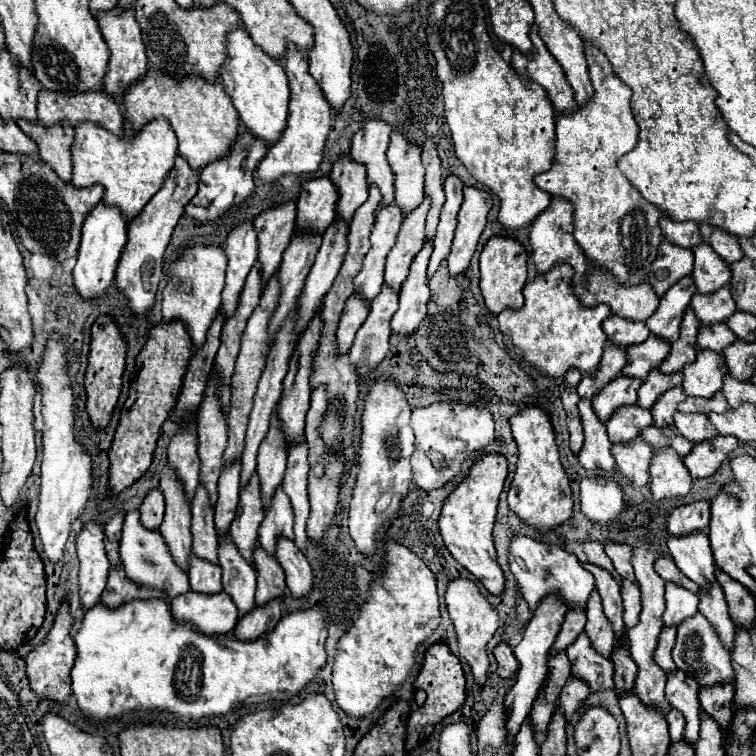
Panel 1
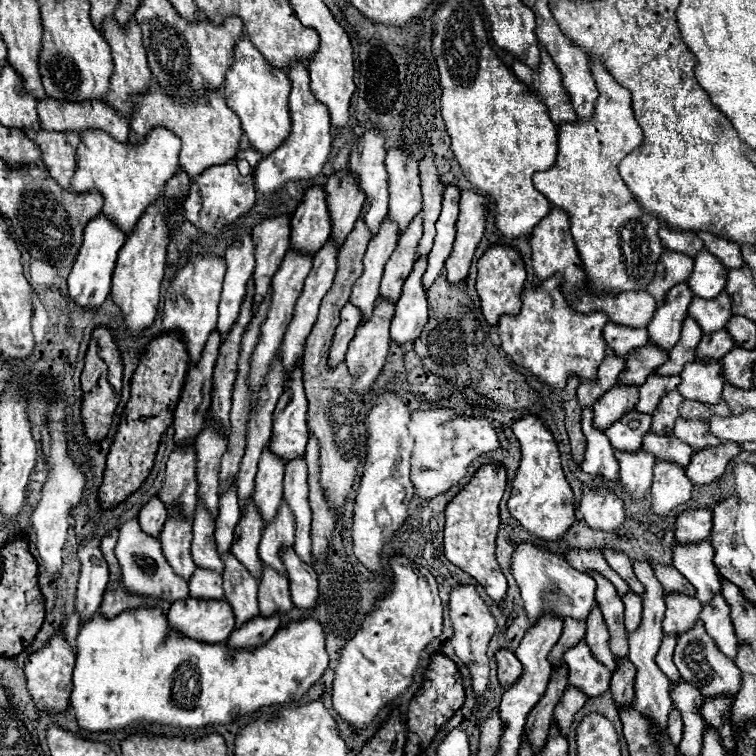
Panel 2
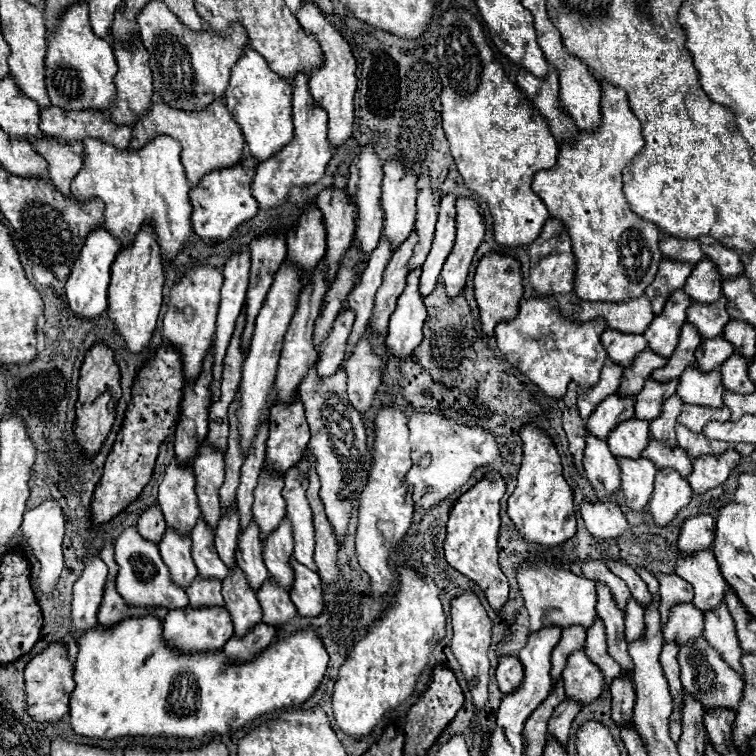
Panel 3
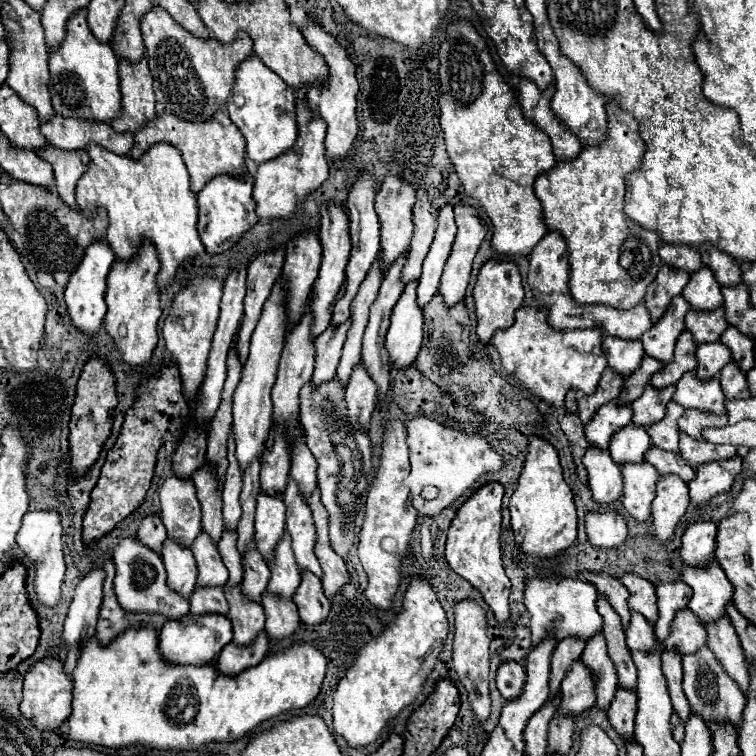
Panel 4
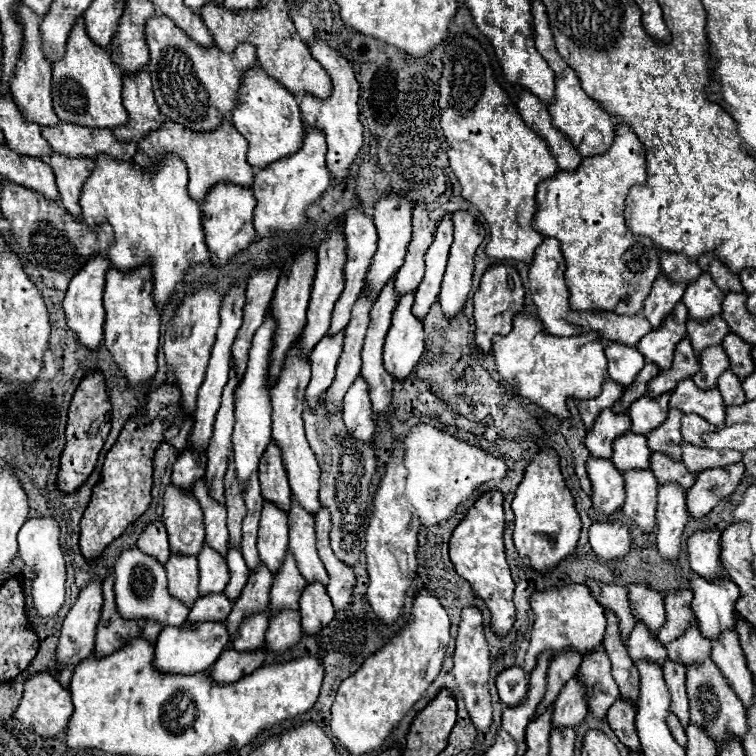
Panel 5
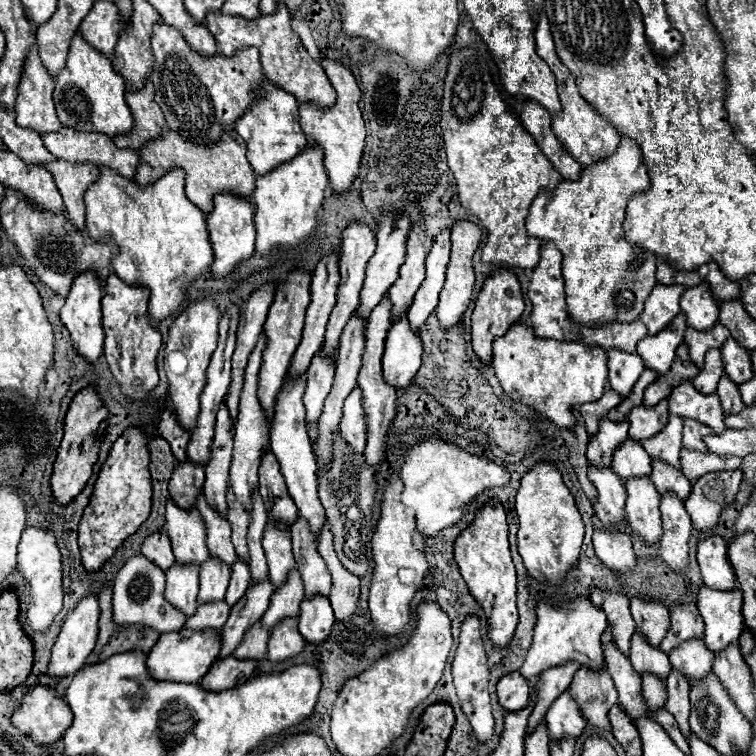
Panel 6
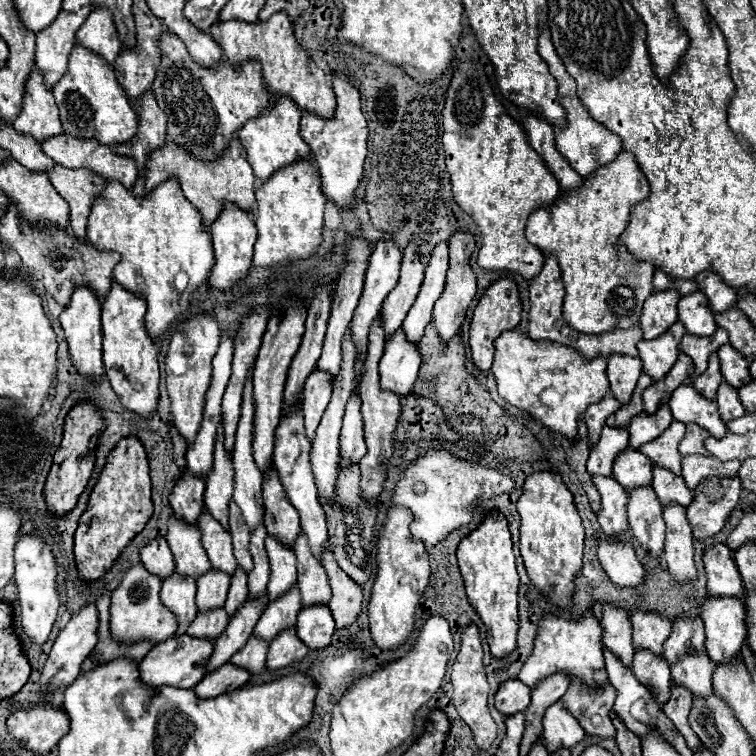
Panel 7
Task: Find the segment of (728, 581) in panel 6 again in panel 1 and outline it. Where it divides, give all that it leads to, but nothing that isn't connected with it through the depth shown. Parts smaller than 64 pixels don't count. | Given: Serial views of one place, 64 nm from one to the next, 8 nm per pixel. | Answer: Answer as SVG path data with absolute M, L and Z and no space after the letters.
M694 502L678 506L666 518L672 536L688 536L708 530L710 524L710 502Z

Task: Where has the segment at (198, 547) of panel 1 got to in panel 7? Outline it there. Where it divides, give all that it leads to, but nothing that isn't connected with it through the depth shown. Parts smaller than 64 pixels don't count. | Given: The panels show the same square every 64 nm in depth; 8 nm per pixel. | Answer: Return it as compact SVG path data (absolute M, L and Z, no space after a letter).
M210 570L208 574L204 574L196 582L196 586L198 586L198 592L196 592L196 606L198 606L198 610L200 612L218 610L226 602L230 578L226 578L224 572Z

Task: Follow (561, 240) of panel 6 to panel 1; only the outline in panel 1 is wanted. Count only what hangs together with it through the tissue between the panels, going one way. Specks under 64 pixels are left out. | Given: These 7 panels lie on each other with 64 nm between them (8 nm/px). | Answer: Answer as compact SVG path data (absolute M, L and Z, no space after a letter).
M584 44L584 52L588 60L590 80L594 86L594 96L586 106L576 108L576 112L556 118L556 156L552 160L552 168L544 174L536 174L534 182L544 192L552 194L554 198L562 198L574 206L574 238L582 246L586 258L610 272L618 280L618 284L636 286L648 280L650 266L662 242L662 232L658 226L660 212L638 194L638 190L622 176L616 166L618 158L634 150L638 142L640 130L630 108L632 90L618 80L618 76L612 72L608 58L596 46Z

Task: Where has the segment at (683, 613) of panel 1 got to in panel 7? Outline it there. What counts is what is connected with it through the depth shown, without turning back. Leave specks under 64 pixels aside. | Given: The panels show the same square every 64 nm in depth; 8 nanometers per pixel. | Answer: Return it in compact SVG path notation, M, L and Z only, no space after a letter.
M686 654L678 664L672 666L672 682L684 686L694 698L706 698L712 692L714 662L708 654Z

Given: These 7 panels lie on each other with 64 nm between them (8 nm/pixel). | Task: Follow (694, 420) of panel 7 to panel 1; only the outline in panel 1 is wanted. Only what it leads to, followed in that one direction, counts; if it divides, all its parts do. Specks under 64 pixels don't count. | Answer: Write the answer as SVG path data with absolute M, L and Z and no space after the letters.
M702 350L698 352L698 358L694 364L684 366L682 374L684 374L682 390L686 396L712 398L716 392L722 390L722 382L728 370L722 354Z

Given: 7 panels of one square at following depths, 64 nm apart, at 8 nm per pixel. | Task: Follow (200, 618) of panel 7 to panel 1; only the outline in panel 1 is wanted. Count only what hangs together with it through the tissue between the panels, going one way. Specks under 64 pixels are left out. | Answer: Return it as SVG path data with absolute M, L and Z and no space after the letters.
M190 556L190 590L200 594L218 594L222 592L222 570L220 566L214 566L206 560Z

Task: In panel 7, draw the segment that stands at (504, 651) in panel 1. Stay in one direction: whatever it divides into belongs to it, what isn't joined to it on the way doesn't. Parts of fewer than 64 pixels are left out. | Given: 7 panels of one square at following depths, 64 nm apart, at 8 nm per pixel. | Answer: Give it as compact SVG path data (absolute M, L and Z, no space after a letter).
M520 680L502 682L494 696L494 706L504 716L514 716L518 712L526 712L528 704L530 704L530 688L526 688Z

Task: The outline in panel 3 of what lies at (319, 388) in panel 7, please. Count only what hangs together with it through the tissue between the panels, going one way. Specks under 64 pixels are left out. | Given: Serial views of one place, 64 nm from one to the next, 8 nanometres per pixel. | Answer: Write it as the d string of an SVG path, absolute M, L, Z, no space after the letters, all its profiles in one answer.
M350 308L344 310L336 318L328 338L322 340L320 358L318 358L318 364L316 364L320 378L326 378L326 376L338 372L338 368L340 368L340 364L344 360L344 350L346 350L346 342L348 342L354 318L356 318L354 310L350 310Z

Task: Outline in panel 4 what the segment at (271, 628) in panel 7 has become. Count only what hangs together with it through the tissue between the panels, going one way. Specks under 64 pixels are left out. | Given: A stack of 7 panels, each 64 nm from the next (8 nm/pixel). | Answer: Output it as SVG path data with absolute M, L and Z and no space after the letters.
M284 534L284 538L280 540L278 548L276 548L276 556L270 562L270 570L272 570L272 578L268 582L268 590L272 594L284 596L284 598L294 598L300 582L302 582L302 574L296 566L294 560L294 552L290 548L292 540L288 534Z

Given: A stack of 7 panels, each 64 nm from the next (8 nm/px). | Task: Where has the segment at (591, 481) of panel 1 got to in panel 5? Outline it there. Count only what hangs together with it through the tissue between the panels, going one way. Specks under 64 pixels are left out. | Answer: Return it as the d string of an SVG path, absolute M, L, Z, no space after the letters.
M594 522L588 532L592 550L606 560L622 560L630 552L628 528L620 522Z

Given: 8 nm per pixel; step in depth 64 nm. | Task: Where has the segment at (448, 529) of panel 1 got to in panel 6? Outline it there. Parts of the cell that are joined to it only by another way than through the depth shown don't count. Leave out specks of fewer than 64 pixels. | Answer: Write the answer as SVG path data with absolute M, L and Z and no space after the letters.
M488 500L484 508L476 512L474 522L460 534L454 544L454 558L460 566L460 574L468 584L470 594L482 606L488 622L488 640L494 648L510 646L518 624L516 612L516 568L510 554L508 522L498 500Z

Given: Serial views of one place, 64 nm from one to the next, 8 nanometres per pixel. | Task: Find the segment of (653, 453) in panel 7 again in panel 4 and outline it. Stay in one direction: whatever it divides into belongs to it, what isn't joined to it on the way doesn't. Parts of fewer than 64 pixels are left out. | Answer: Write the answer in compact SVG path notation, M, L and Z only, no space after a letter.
M670 402L666 406L666 416L662 422L648 426L648 434L654 448L678 452L678 418L684 414L684 408Z

